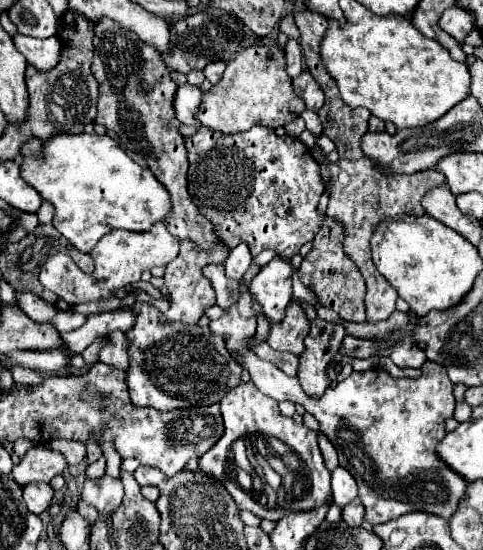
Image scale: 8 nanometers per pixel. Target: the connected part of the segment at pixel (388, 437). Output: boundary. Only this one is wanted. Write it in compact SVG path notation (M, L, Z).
M239 281L239 299L217 321L211 321L209 327L213 333L217 333L221 337L229 335L227 349L237 351L241 355L239 363L249 371L253 383L257 385L257 389L261 393L265 393L277 401L299 403L305 407L305 411L309 411L321 423L321 431L329 437L329 441L335 445L335 449L339 453L339 465L345 467L355 477L355 481L359 485L359 499L365 507L367 523L371 523L371 525L385 523L393 517L401 517L411 511L425 511L425 513L433 513L433 515L439 515L445 519L449 519L455 513L459 501L465 495L467 481L463 481L463 477L459 477L455 471L451 471L435 455L437 443L445 437L445 433L443 433L445 419L453 417L453 409L455 409L453 383L447 377L447 369L443 365L439 365L435 361L425 361L421 367L421 375L417 379L411 379L411 377L393 379L381 367L373 367L369 371L359 371L359 373L355 371L347 379L337 383L333 389L327 389L319 399L315 399L315 397L305 395L297 377L285 375L279 367L275 367L269 361L261 361L259 357L255 357L255 353L251 353L247 349L247 339L251 335L255 335L257 313L253 309L253 299L243 281Z

